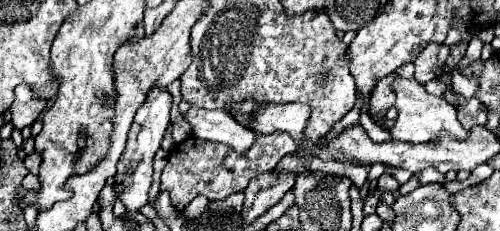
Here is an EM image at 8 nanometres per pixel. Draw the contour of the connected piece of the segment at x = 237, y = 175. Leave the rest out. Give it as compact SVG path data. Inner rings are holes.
M258 133L256 143L252 145L252 149L248 149L248 155L236 155L232 149L226 153L226 145L222 143L190 137L170 151L168 163L162 171L162 189L168 191L176 211L182 211L196 195L206 195L210 201L224 199L232 193L244 191L244 187L252 177L272 171L284 155L294 151L296 151L296 141L292 141L292 137L284 133L276 135Z

